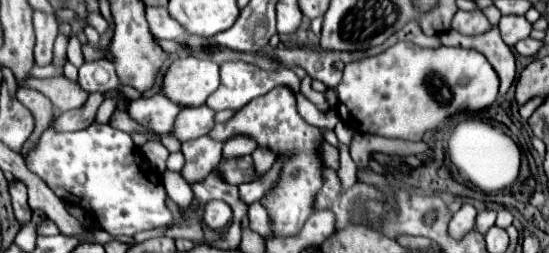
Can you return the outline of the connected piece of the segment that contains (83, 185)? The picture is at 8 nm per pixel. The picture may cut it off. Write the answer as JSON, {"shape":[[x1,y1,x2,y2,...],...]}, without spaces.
{"shape":[[94,123,76,133,54,133,52,129,46,129,26,163,64,203,90,209,104,231,132,237,140,231,172,223,160,175,154,173,156,169,138,153,140,151,128,133]]}

